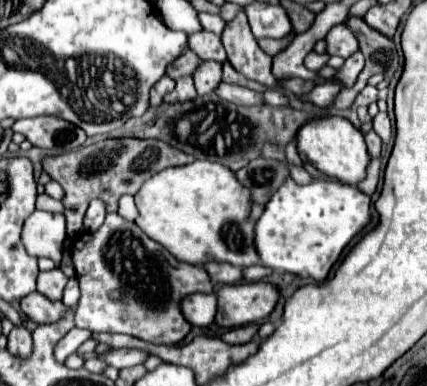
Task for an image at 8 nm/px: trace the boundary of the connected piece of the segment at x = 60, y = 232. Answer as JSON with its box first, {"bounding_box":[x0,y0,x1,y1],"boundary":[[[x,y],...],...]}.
{"bounding_box":[22,211,66,267],"boundary":[[[34,211],[22,227],[22,243],[34,257],[50,257],[57,267],[62,261],[60,245],[66,237],[66,219],[62,213]]]}

